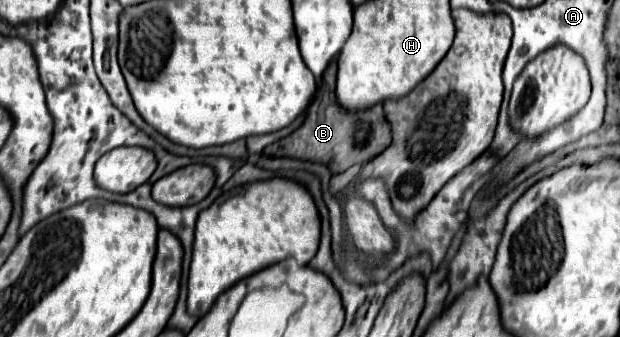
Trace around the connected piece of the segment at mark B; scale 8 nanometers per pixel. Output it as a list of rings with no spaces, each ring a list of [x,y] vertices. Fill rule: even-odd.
[[[333,60],[319,80],[317,94],[307,108],[307,116],[303,124],[283,140],[267,146],[263,150],[265,156],[293,156],[303,160],[317,160],[327,164],[331,172],[337,174],[353,164],[369,162],[379,152],[383,152],[387,144],[391,144],[391,130],[383,116],[383,104],[375,104],[375,108],[369,108],[365,112],[353,112],[353,114],[351,110],[345,110],[335,96],[335,70],[337,70],[337,62]]]

